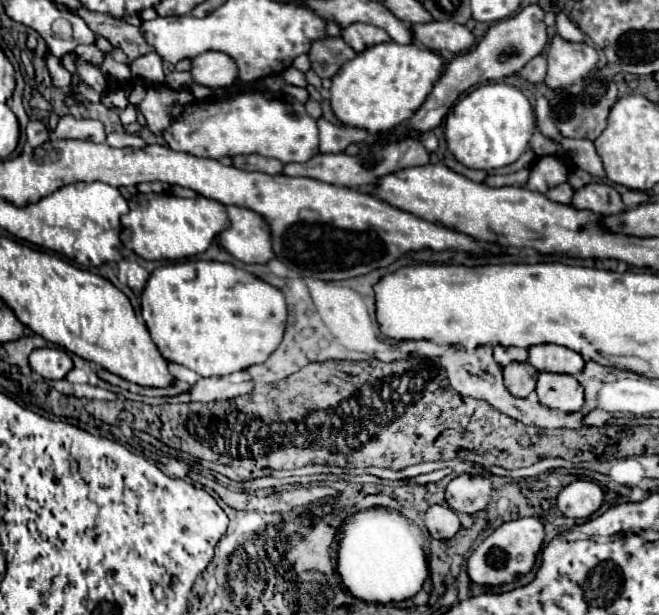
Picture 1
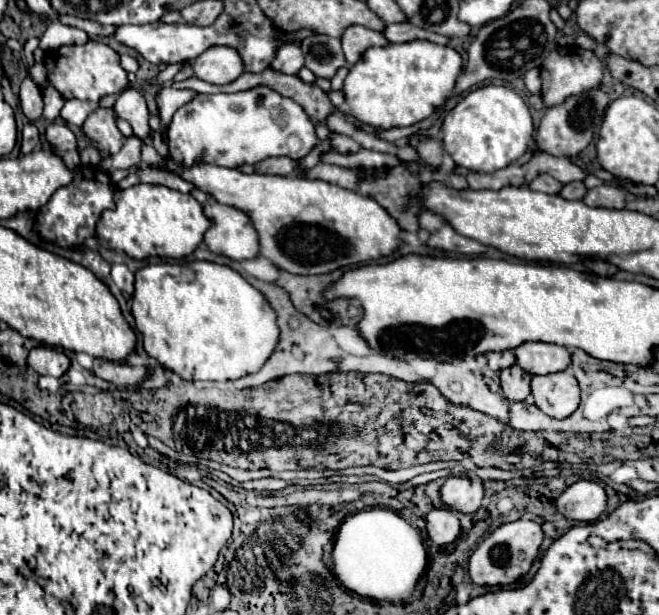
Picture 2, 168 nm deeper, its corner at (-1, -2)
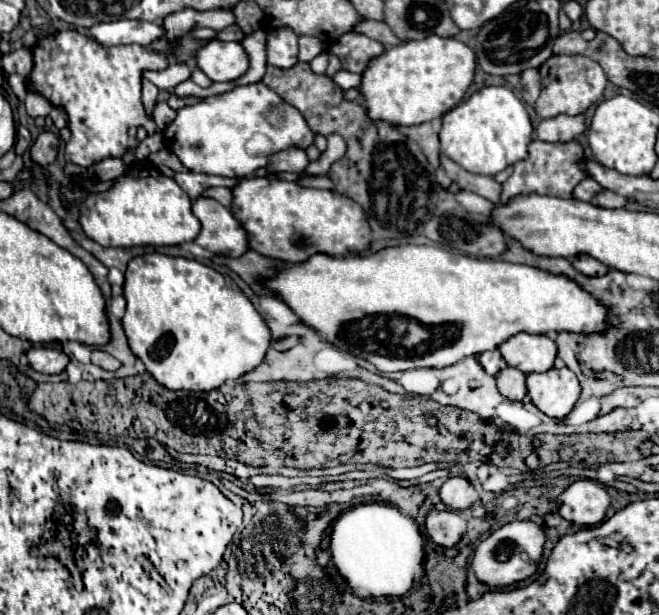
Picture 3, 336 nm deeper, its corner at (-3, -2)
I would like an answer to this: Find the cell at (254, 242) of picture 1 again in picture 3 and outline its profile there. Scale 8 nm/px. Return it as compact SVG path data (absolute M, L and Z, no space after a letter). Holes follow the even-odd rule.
M209 197L195 199L193 215L201 223L201 233L195 237L197 245L225 257L241 257L247 251L245 229L219 201Z

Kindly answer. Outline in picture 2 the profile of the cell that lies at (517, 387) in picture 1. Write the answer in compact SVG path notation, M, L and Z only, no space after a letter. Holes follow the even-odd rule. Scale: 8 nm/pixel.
M513 365L509 369L501 371L501 387L509 401L525 401L525 397L531 393L531 375L523 371L519 365Z

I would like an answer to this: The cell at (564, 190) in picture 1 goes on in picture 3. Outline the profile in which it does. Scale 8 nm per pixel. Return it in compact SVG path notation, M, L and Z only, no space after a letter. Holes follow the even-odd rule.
M585 179L585 181L581 181L577 187L575 187L575 193L573 193L573 197L575 199L579 199L579 201L589 201L595 193L599 193L601 191L601 185L595 181L595 179Z

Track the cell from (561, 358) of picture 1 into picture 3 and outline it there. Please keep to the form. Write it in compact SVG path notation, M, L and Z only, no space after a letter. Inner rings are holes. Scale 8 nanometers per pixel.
M513 335L513 339L507 339L497 349L507 365L523 371L525 375L549 371L557 357L557 345L547 335Z

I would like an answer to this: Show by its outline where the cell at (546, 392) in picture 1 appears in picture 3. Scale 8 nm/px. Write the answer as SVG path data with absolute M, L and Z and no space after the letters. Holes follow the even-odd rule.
M553 367L545 373L529 373L525 385L531 403L555 419L563 419L573 409L581 393L577 375L567 367Z

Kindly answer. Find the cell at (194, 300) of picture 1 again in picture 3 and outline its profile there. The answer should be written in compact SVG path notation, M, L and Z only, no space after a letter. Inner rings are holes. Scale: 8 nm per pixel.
M147 253L133 257L125 271L123 295L127 301L121 319L129 347L137 359L143 361L147 373L169 391L211 391L227 379L237 379L255 369L271 341L271 331L253 303L241 289L215 269L183 257L169 257L163 253Z

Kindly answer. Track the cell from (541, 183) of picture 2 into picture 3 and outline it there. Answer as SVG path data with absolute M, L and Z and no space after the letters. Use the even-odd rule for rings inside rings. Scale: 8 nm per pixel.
M533 139L529 143L529 157L525 161L515 163L511 177L503 183L499 203L505 205L517 195L531 195L531 193L569 199L569 197L573 197L575 185L581 183L585 177L589 177L589 175L585 171L583 147L577 139L573 139L569 143L541 143L539 139Z

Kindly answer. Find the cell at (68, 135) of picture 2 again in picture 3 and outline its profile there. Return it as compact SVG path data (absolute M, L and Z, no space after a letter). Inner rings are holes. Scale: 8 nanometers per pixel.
M41 131L39 137L33 141L33 145L29 149L29 155L37 165L47 167L49 163L55 161L57 147L59 147L59 139L51 131Z

